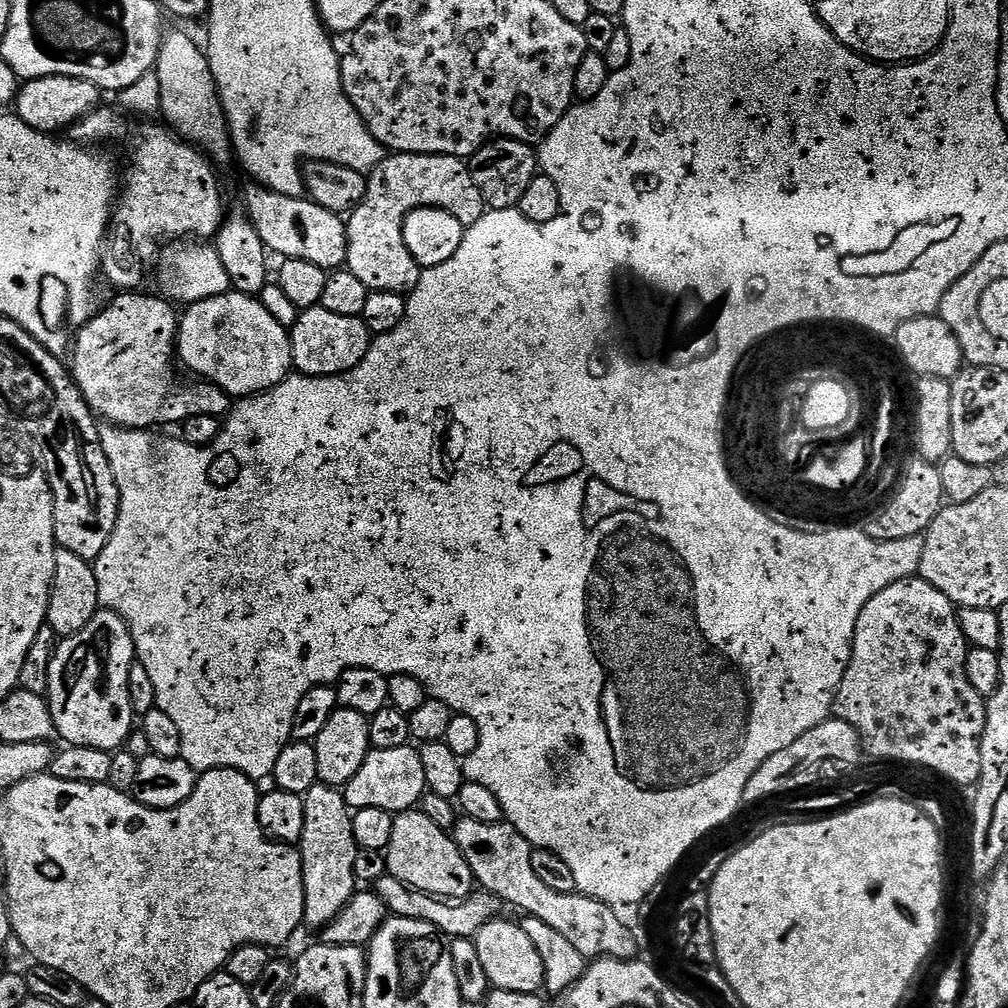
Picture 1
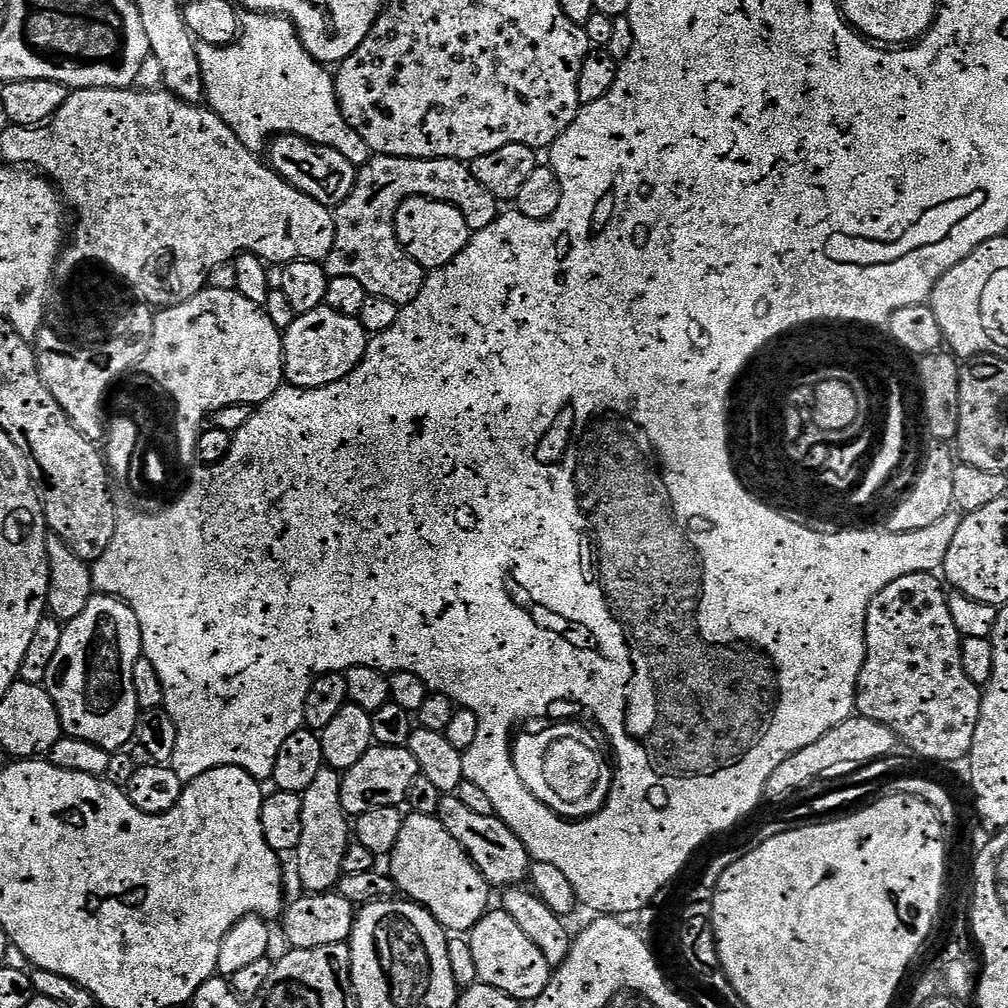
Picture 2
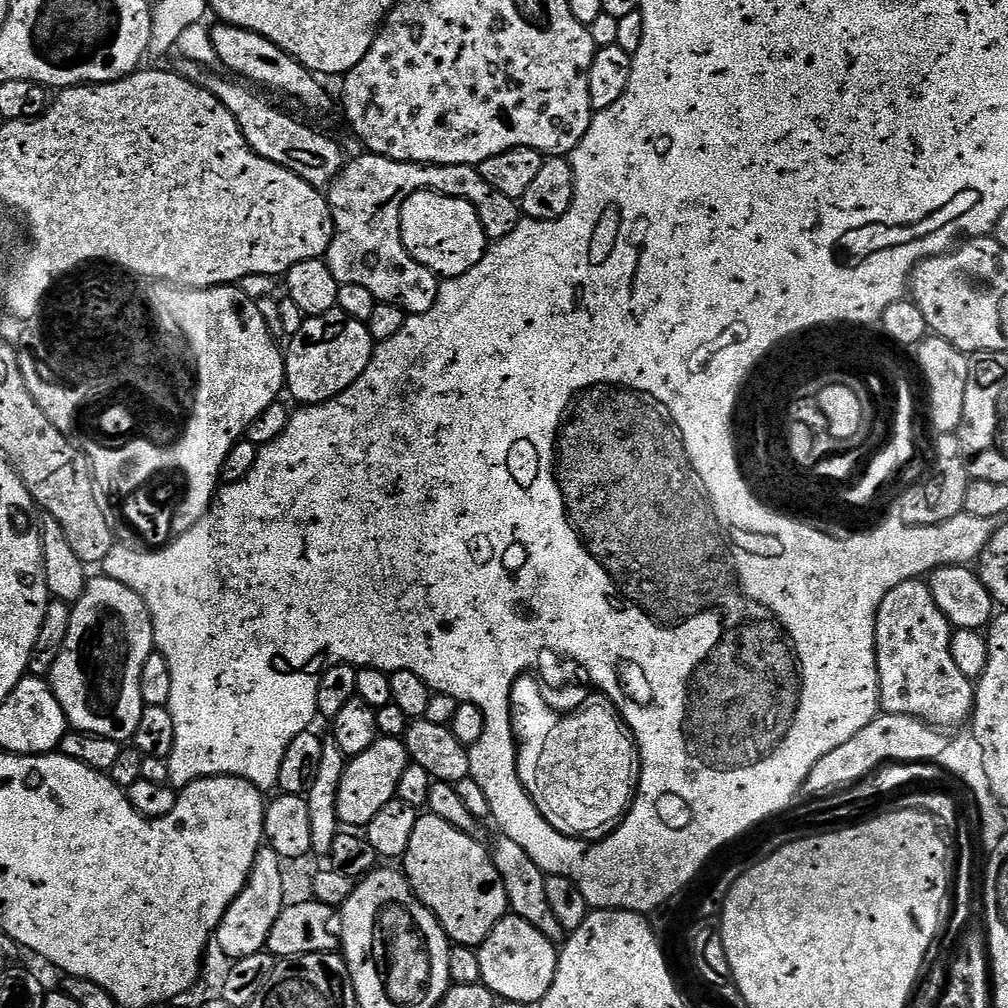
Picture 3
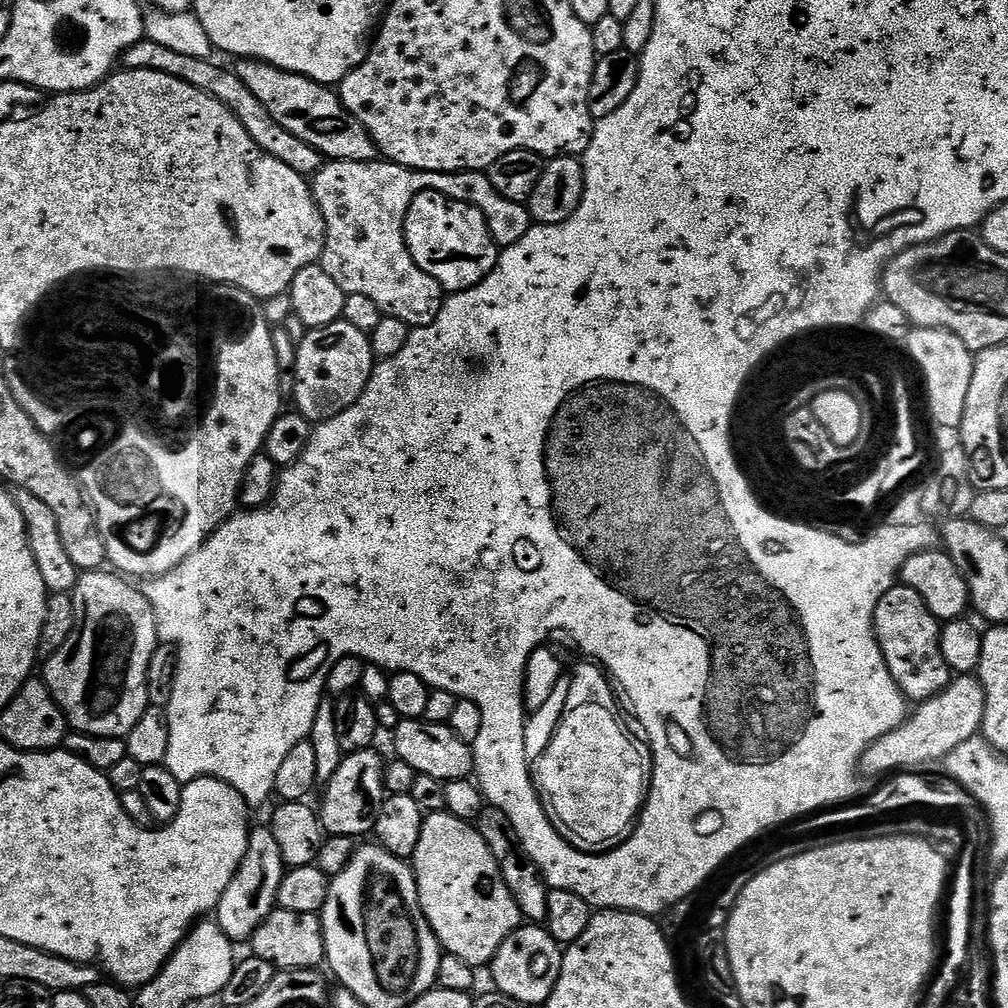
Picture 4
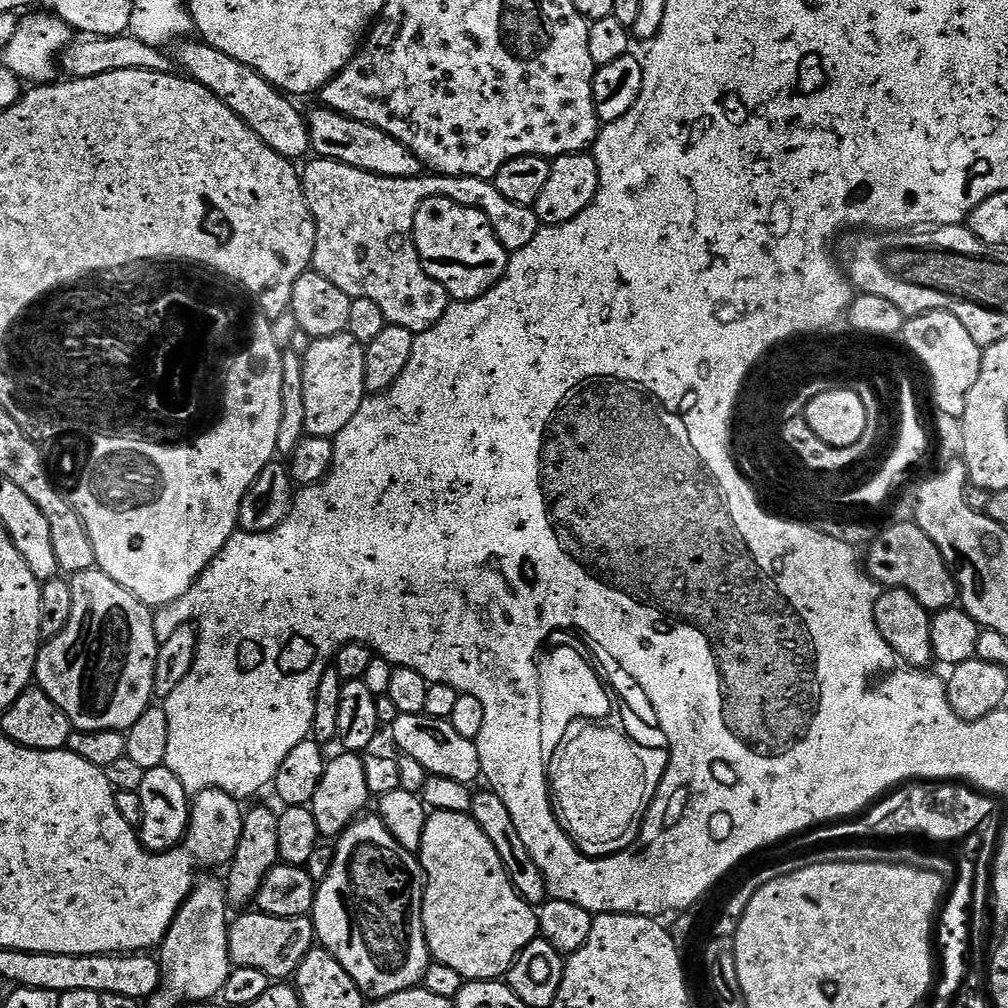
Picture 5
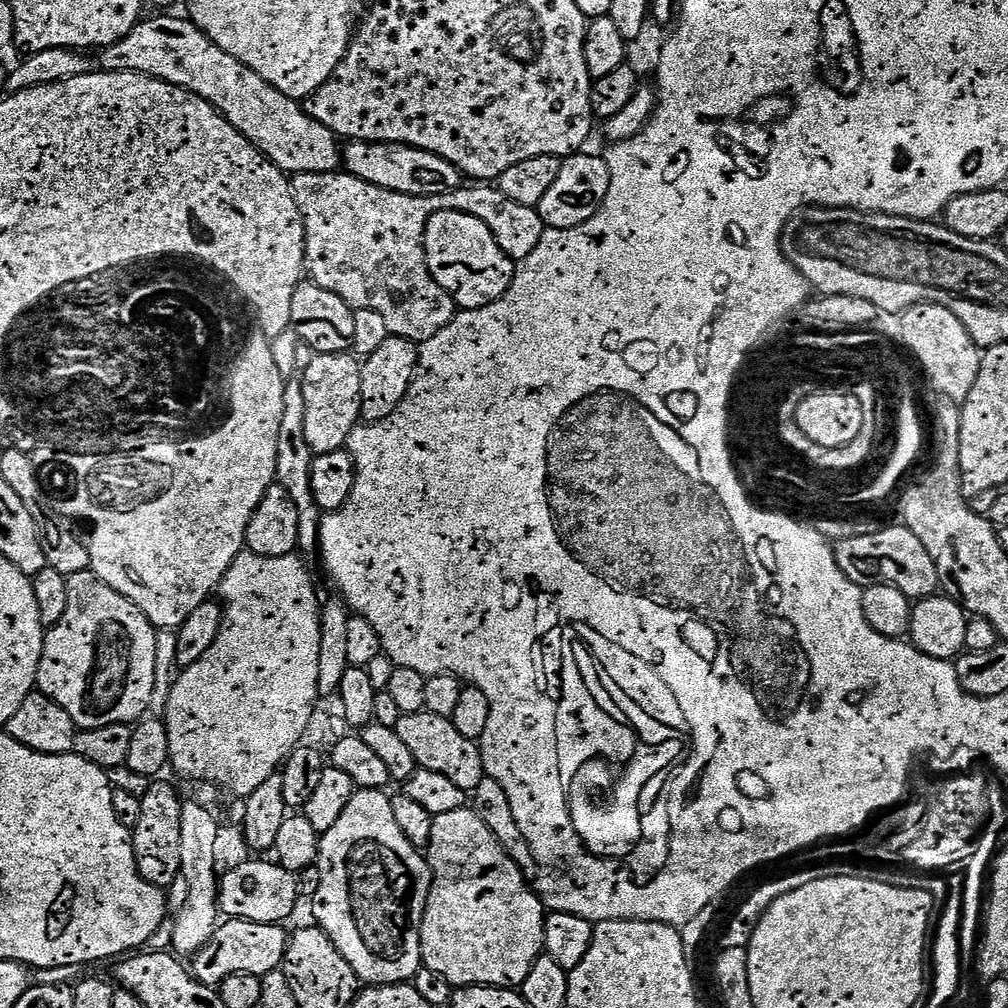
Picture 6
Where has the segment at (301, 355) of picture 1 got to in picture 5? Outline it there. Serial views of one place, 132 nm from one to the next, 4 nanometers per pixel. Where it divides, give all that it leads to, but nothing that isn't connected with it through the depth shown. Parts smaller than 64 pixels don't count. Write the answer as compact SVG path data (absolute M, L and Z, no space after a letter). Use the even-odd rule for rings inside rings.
M348 331L312 341L302 366L304 431L307 435L334 438L346 430L350 418L358 414L358 406L362 406L366 395L364 349L365 345L359 344Z

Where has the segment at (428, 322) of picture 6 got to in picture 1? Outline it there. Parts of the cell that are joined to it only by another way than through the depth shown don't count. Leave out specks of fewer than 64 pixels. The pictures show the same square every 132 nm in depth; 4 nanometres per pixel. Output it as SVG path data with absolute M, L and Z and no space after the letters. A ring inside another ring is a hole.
M401 152L385 155L384 161L368 176L368 189L357 208L352 209L346 220L348 230L348 262L347 271L354 274L373 292L399 292L407 294L418 286L418 278L422 271L415 258L406 250L404 223L414 210L419 208L441 208L465 226L477 224L483 218L486 205L482 198L482 190L474 186L474 178L470 174L467 163L459 156L418 156L415 152Z

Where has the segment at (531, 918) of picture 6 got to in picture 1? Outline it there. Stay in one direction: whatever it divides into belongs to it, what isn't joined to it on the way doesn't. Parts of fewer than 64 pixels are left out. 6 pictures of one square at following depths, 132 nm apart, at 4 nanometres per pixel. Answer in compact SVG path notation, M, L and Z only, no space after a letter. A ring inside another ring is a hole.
M422 810L401 812L396 816L394 822L394 834L390 838L390 846L386 850L388 858L388 875L398 878L406 886L416 888L431 896L463 900L464 897L472 895L474 891L474 879L467 860L460 853L459 847L449 833L444 832Z

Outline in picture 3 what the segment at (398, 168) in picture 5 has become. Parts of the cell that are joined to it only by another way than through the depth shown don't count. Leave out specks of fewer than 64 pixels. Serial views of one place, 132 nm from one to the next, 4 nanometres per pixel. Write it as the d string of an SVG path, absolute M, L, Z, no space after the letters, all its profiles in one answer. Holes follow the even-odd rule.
M216 22L216 25L211 25L210 35L217 61L221 65L224 63L233 72L231 73L233 77L252 86L261 84L262 87L269 88L272 92L281 92L282 95L289 96L290 99L297 100L300 104L305 104L312 112L327 110L328 92L319 84L321 81L307 68L302 67L293 56L286 54L278 46L274 46L274 42L262 38L262 34L254 34L250 30L233 24Z

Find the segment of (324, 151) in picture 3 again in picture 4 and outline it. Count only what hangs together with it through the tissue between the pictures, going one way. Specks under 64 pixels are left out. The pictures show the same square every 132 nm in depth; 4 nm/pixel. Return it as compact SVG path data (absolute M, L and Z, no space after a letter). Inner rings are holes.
M147 38L127 48L122 55L122 64L125 69L154 70L162 74L170 74L174 78L185 80L190 86L218 98L218 102L226 105L236 115L238 122L242 122L242 126L246 126L246 134L250 134L250 138L254 138L254 142L263 152L278 158L278 162L286 162L286 166L290 166L290 170L294 170L299 176L305 178L315 176L317 170L322 167L320 152L311 148L306 142L302 142L302 138L282 130L282 126L278 126L278 122L274 122L274 118L270 118L266 106L262 106L262 102L258 102L258 98L254 98L254 94L250 94L250 90L246 90L246 86L236 76L235 71L228 69L227 72L226 69L219 68L218 65L212 63L211 59L190 58L186 54L166 50L166 46L158 46L158 42Z

